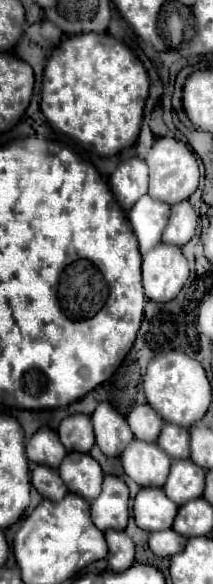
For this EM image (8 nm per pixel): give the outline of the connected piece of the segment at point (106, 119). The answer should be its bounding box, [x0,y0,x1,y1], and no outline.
[40,33,146,157]

